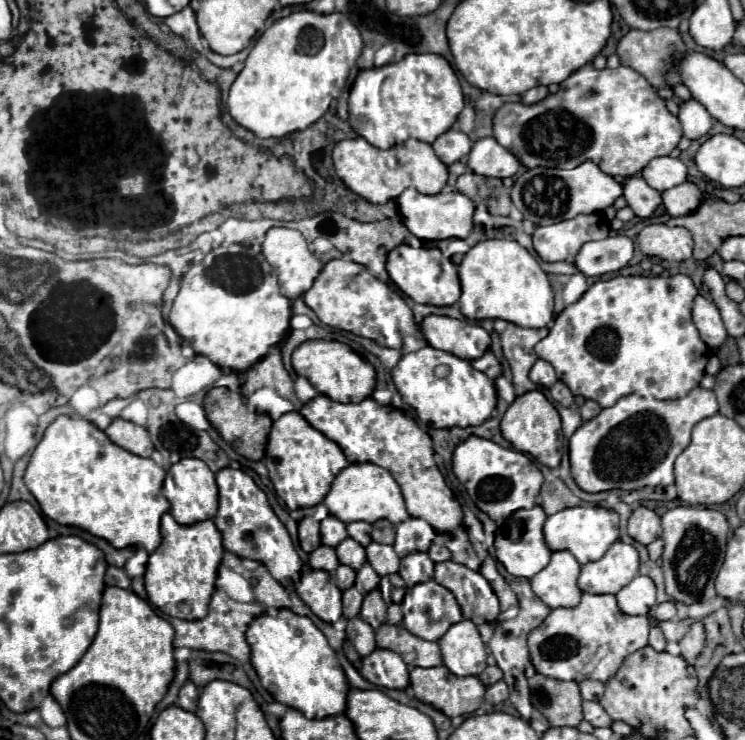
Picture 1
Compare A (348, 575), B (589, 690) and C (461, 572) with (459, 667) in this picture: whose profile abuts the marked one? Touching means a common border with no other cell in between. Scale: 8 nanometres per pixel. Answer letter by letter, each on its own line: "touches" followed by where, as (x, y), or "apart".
A: apart
B: apart
C: touches (471, 620)

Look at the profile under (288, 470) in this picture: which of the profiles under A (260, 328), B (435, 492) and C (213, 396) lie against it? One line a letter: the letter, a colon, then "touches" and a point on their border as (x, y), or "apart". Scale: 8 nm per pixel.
A: apart
B: touches (325, 435)
C: touches (266, 444)

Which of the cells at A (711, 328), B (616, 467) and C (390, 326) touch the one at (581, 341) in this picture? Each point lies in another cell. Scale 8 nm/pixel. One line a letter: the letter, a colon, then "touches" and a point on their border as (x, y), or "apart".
A: touches (695, 325)
B: touches (651, 397)
C: apart

